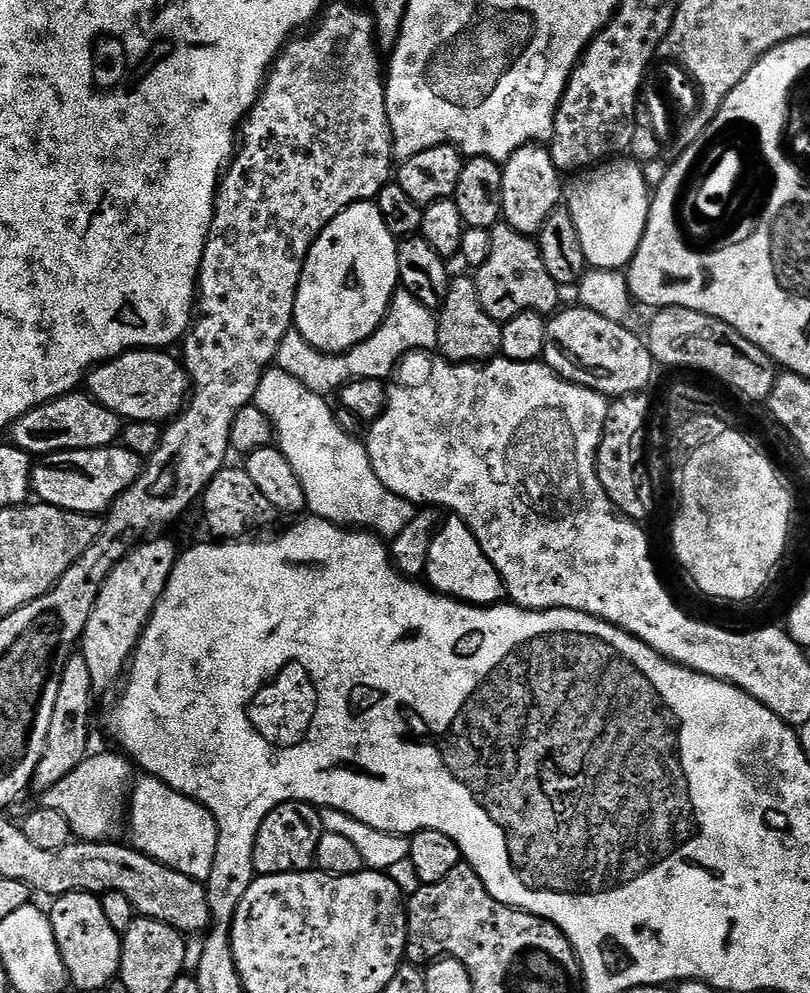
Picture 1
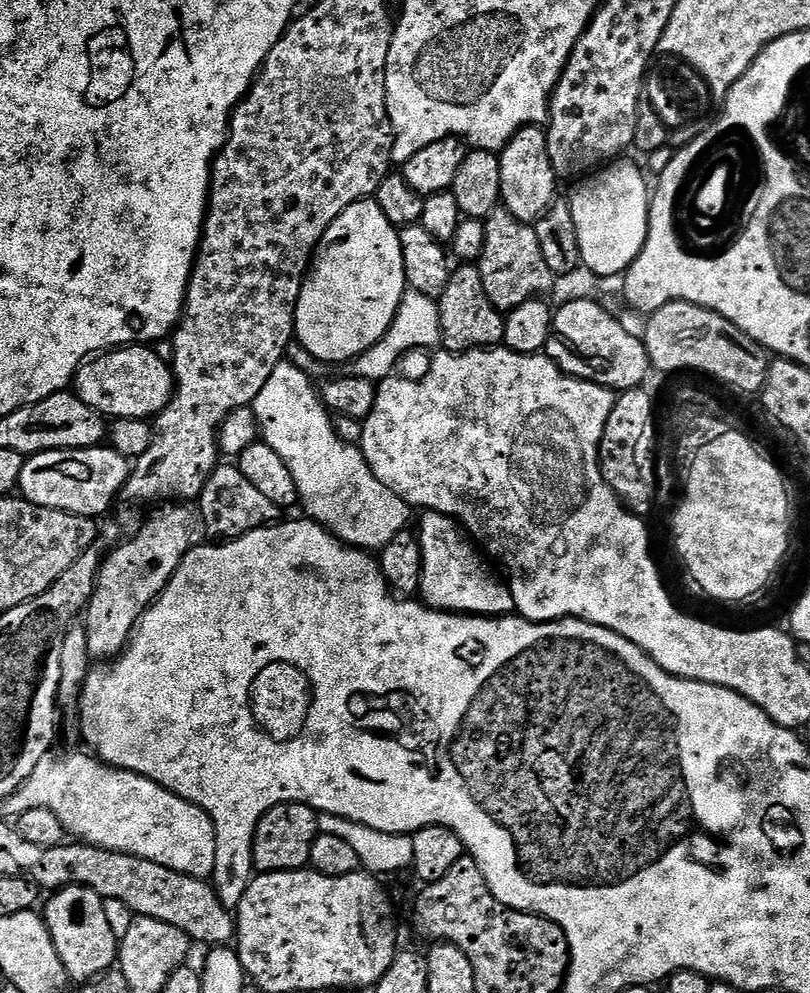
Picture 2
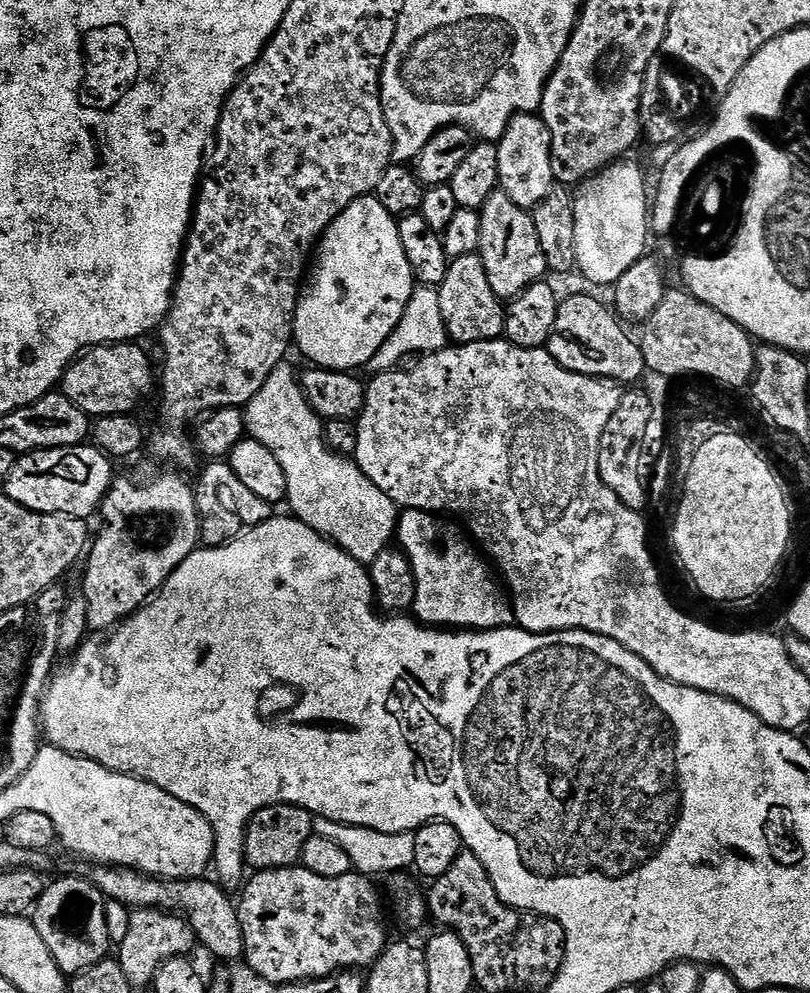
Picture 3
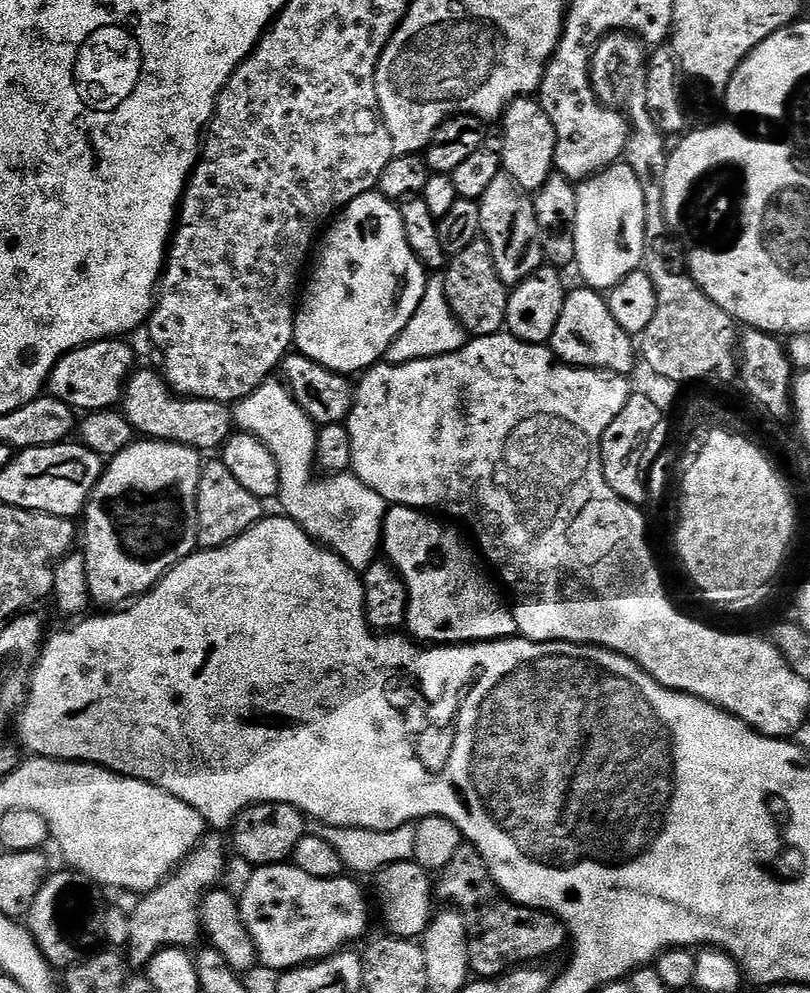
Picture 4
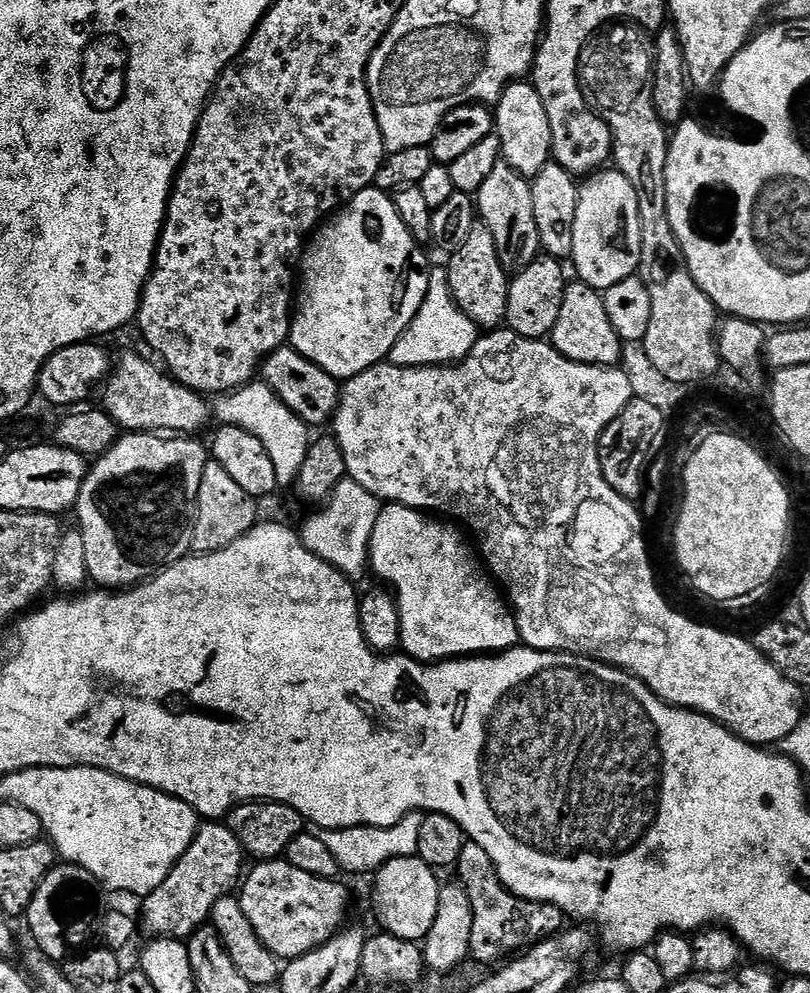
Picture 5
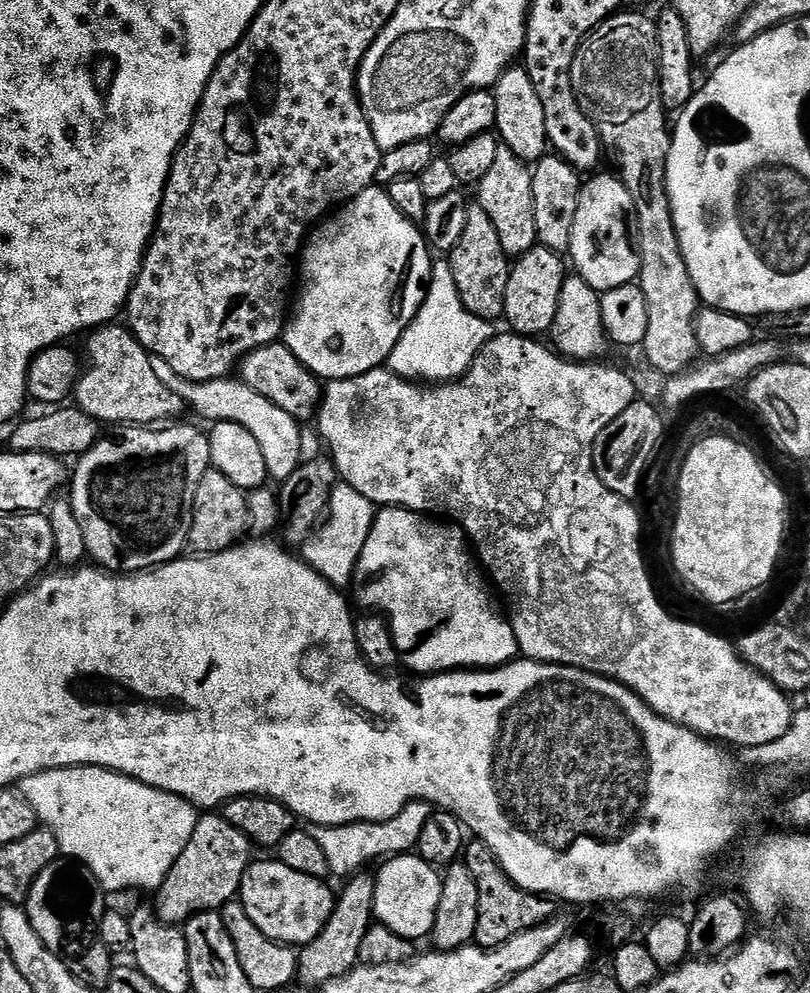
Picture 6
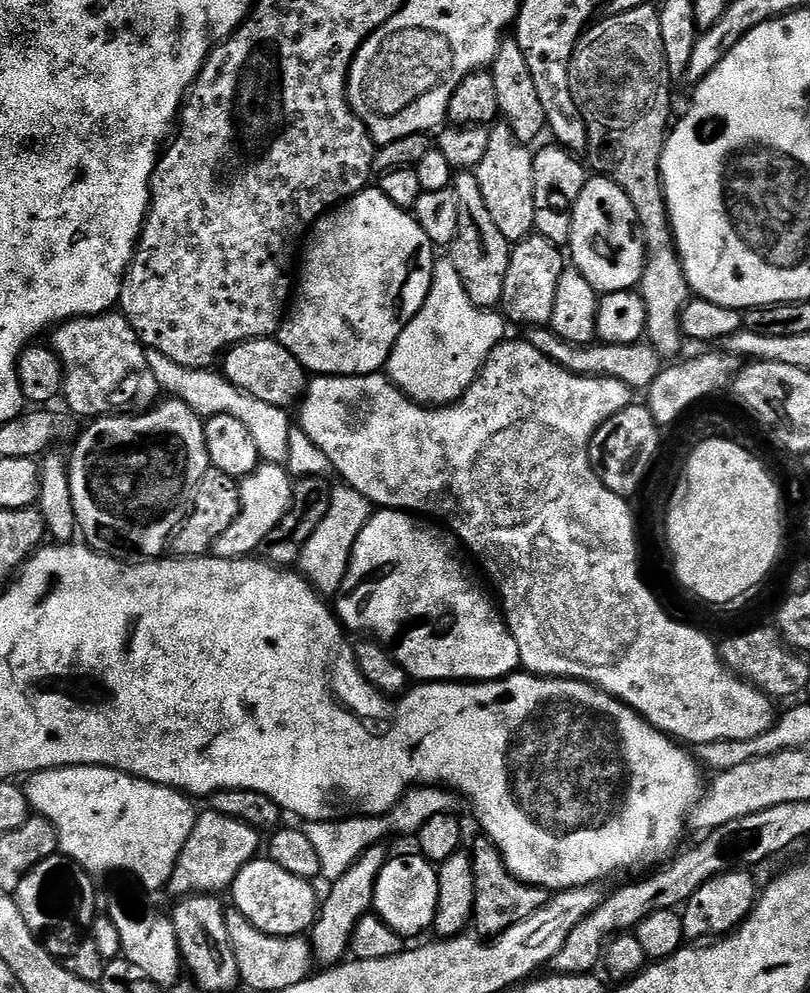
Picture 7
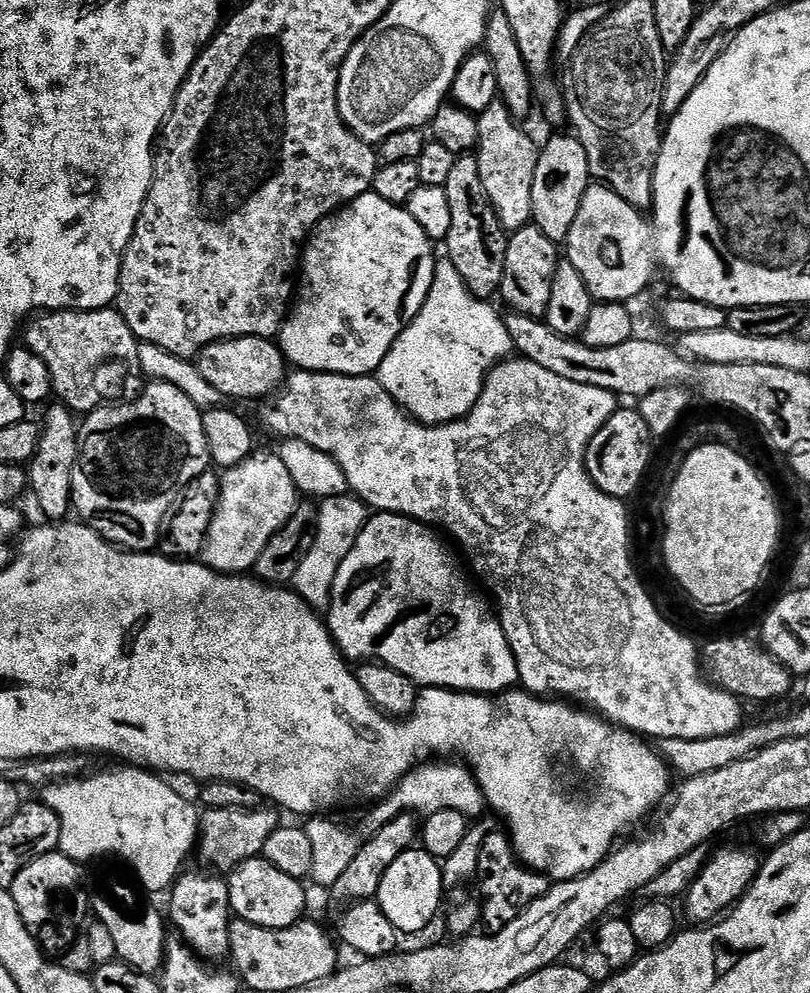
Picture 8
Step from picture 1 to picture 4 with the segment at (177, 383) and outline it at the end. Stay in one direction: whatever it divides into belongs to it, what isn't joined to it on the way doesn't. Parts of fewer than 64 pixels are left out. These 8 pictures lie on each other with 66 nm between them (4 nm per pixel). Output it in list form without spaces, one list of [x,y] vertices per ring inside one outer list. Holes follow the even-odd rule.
[[[120,338],[95,340],[65,354],[48,375],[47,395],[66,402],[84,414],[101,412],[103,408],[115,409],[124,399],[125,383],[134,371],[132,348],[124,343],[128,342]]]

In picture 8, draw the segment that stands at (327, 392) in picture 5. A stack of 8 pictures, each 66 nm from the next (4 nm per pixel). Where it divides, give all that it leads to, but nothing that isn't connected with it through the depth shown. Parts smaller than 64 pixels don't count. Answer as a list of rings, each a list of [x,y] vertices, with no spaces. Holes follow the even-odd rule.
[[[239,336],[233,340],[219,340],[210,346],[206,346],[200,351],[199,356],[194,360],[196,369],[220,392],[221,397],[228,398],[233,396],[236,400],[260,400],[271,397],[273,394],[281,391],[286,377],[290,372],[290,365],[284,359],[284,351],[275,339],[267,340],[261,336]]]

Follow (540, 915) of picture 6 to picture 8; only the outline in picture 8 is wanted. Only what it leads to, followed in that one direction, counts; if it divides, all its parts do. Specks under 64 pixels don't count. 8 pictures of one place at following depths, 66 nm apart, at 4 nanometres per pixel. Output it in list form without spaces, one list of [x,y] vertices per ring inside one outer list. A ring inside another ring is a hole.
[[[489,831],[486,842],[482,842],[482,855],[478,857],[478,885],[480,884],[480,919],[489,933],[506,930],[514,918],[518,918],[538,898],[548,893],[550,881],[540,872],[520,862],[512,841],[503,831]]]

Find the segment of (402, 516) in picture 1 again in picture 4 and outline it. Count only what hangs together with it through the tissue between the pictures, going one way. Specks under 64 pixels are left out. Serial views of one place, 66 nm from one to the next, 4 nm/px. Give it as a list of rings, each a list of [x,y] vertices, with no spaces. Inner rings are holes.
[[[270,378],[254,394],[244,400],[237,400],[234,405],[234,424],[239,431],[250,432],[264,443],[274,454],[274,462],[278,462],[280,475],[280,491],[278,501],[282,507],[283,515],[293,520],[299,528],[306,530],[306,534],[319,544],[329,548],[342,557],[354,571],[363,573],[375,562],[382,552],[384,539],[384,515],[389,505],[377,492],[370,490],[351,471],[341,472],[339,475],[325,475],[322,480],[315,480],[312,472],[317,471],[315,460],[315,444],[318,425],[308,417],[306,410],[302,410],[290,394],[287,386],[278,378]]]

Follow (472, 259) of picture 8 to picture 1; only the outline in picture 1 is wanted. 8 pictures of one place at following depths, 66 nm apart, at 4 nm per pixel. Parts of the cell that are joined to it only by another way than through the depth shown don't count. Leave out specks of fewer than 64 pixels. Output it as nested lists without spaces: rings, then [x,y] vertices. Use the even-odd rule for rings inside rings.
[[[471,275],[460,276],[451,281],[446,302],[438,309],[438,342],[436,348],[443,359],[453,364],[487,362],[501,355],[502,324],[490,318],[482,310],[482,298],[478,298],[478,286]]]

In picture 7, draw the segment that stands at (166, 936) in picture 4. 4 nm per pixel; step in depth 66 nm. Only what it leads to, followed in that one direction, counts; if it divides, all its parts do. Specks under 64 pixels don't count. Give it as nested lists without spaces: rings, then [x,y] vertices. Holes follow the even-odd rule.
[[[211,810],[201,811],[194,822],[194,830],[190,830],[190,838],[186,838],[182,854],[178,854],[178,862],[174,866],[167,891],[173,892],[176,898],[227,893],[234,878],[238,878],[242,866],[257,859],[259,852],[256,851],[259,848],[261,851],[261,833],[246,822],[226,818]]]

